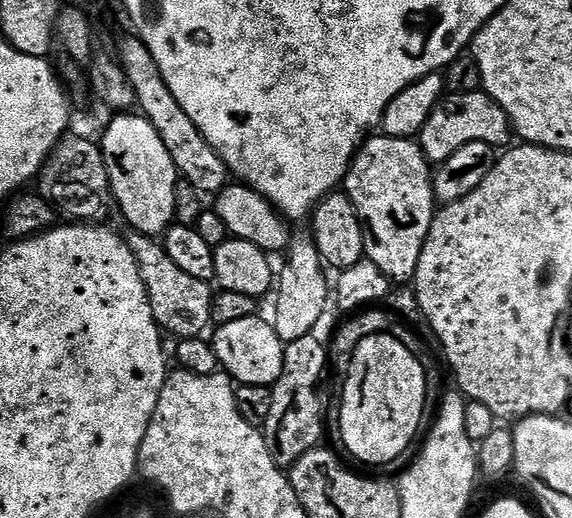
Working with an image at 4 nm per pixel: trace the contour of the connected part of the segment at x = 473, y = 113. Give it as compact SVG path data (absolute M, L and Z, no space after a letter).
M451 92L445 95L440 105L426 118L426 126L422 126L418 143L429 165L439 166L454 154L454 150L462 150L470 142L486 142L493 146L507 145L508 139L513 139L512 125L508 123L508 115L488 97L488 93L477 92Z

